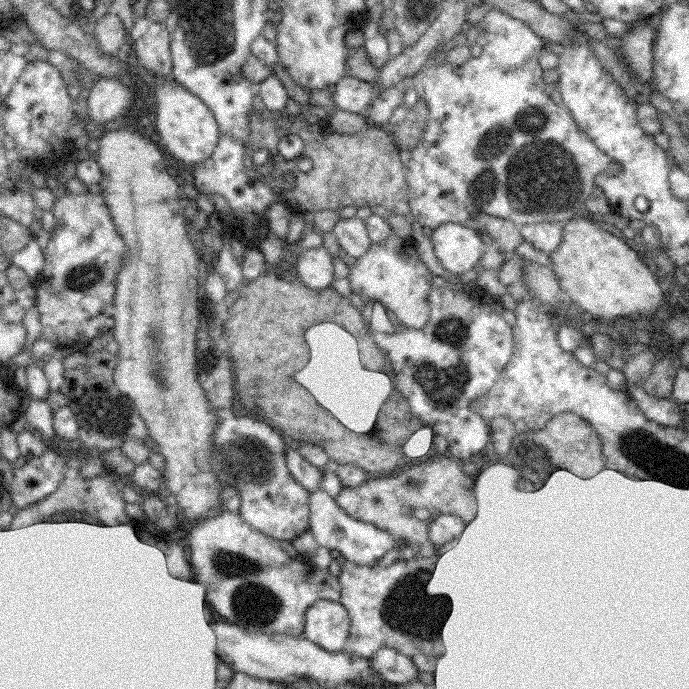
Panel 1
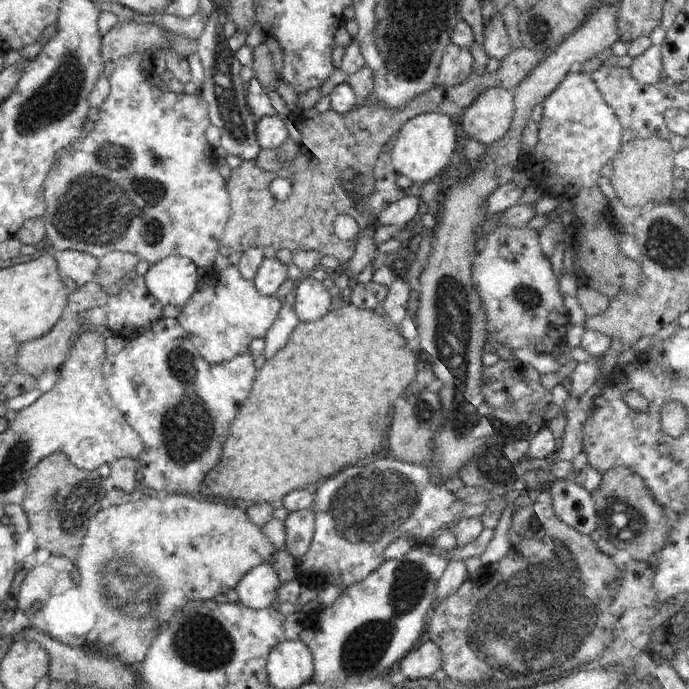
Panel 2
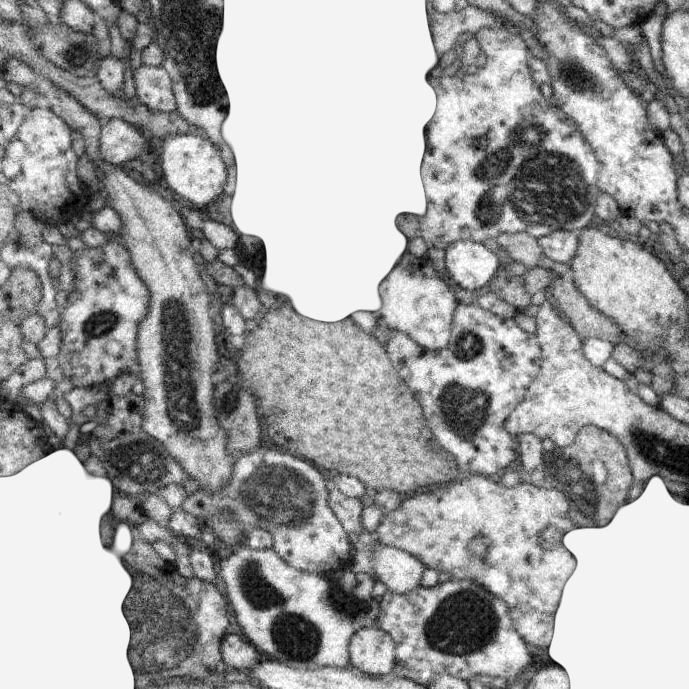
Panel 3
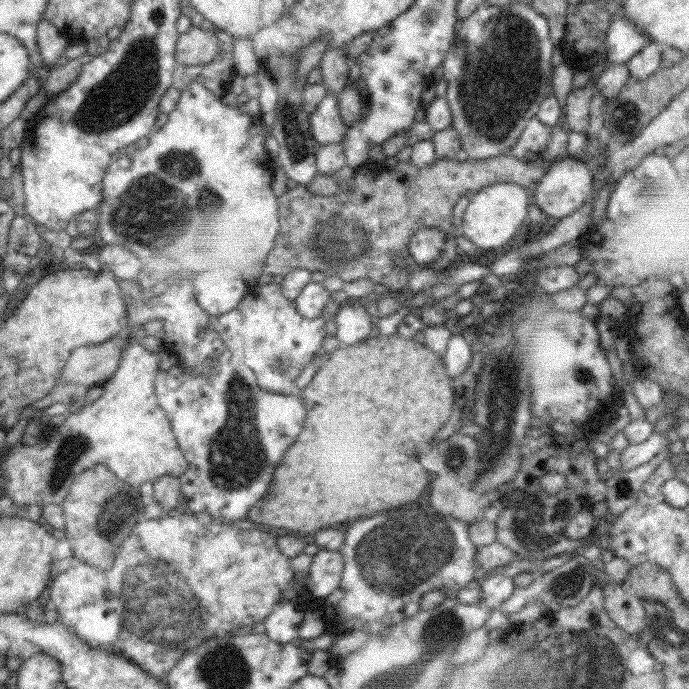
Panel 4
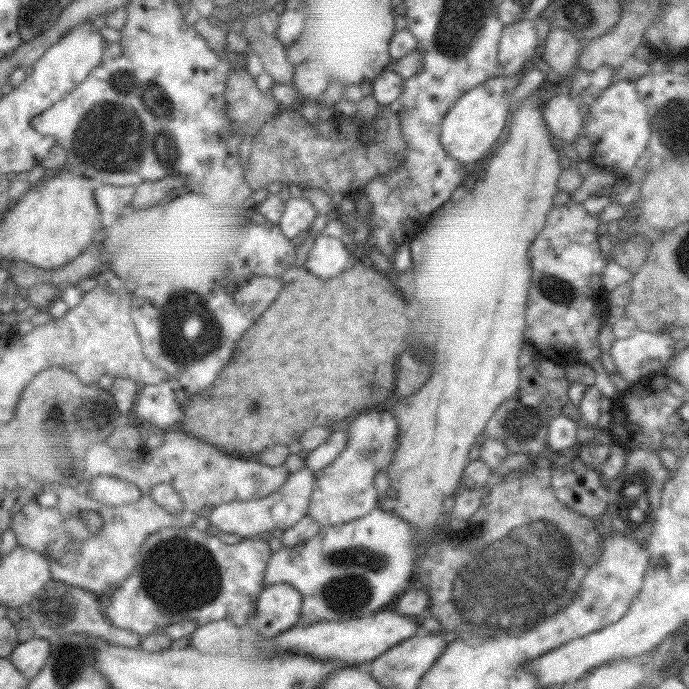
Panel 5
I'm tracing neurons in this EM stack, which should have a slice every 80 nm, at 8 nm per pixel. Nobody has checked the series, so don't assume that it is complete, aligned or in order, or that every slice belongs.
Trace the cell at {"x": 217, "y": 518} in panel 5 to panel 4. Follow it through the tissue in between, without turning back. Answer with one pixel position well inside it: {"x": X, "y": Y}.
{"x": 283, "y": 626}

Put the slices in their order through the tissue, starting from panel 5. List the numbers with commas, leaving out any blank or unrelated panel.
5, 1, 3, 2, 4

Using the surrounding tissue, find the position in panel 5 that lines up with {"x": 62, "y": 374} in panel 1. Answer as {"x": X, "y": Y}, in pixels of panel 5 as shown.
{"x": 569, "y": 387}

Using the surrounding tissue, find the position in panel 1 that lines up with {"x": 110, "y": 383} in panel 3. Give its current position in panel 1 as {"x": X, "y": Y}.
{"x": 86, "y": 337}

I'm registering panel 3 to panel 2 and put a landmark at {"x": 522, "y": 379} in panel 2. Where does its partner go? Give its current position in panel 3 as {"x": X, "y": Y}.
{"x": 108, "y": 407}

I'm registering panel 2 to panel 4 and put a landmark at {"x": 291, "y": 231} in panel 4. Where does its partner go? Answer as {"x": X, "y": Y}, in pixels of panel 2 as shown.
{"x": 240, "y": 211}

